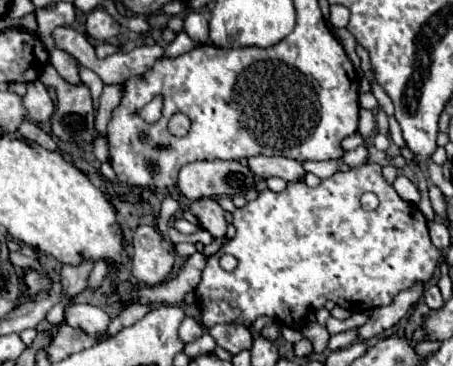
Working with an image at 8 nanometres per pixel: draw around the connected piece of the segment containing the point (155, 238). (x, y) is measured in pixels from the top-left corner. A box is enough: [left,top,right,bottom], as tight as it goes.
[132,227,174,285]

